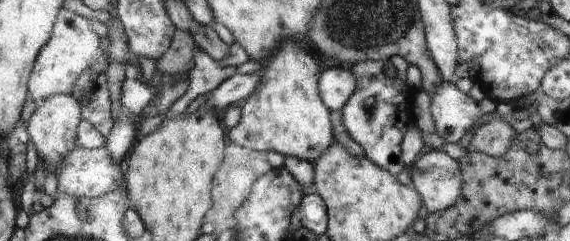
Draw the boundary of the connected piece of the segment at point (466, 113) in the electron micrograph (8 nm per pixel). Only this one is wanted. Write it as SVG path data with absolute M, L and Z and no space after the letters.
M445 80L441 81L441 89L430 95L431 115L435 121L436 133L441 139L445 139L446 143L459 144L463 135L473 129L483 115L481 103L479 101L475 103L476 99L471 99L471 96L469 93L461 93L454 83L447 83Z

